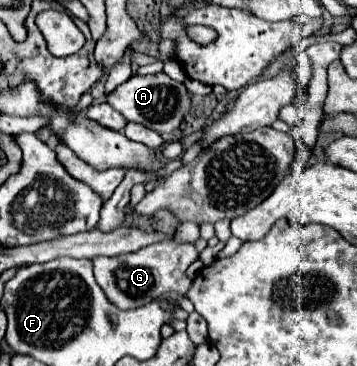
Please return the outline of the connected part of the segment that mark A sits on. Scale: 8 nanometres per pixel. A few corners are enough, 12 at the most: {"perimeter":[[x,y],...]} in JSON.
{"perimeter":[[166,73],[132,75],[108,103],[158,133],[180,127],[192,107]]}

